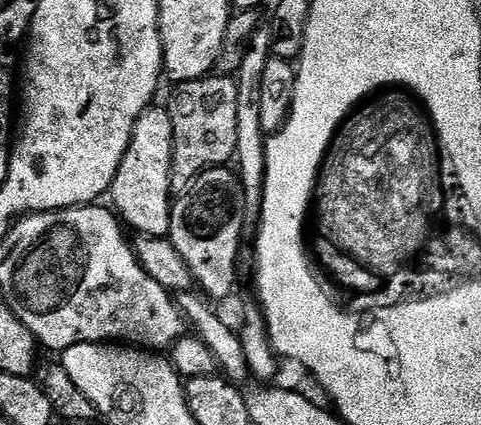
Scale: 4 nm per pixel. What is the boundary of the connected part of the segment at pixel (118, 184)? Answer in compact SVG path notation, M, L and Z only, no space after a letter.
M153 105L146 109L144 115L138 119L137 126L133 128L133 141L129 144L113 180L112 208L128 228L130 225L131 228L138 229L138 234L164 238L169 232L169 188L174 188L174 185L173 121L169 118L168 108Z

